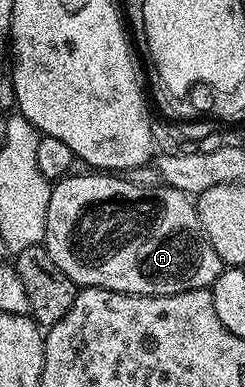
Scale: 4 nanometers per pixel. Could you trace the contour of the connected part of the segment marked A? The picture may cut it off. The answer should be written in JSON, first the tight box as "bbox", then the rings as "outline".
{"bbox":[44,173,223,295],"outline":[[[70,173],[64,179],[56,180],[52,184],[53,192],[51,201],[47,205],[47,225],[45,226],[44,247],[47,253],[51,253],[51,261],[71,277],[71,281],[76,283],[78,288],[82,287],[102,287],[108,291],[118,291],[124,295],[174,295],[184,291],[199,291],[212,288],[215,277],[223,270],[223,264],[219,253],[205,238],[201,231],[201,222],[197,216],[197,209],[194,200],[190,196],[176,191],[174,187],[156,185],[157,187],[140,187],[137,183],[128,183],[128,178],[118,177],[113,173],[87,173],[91,175],[77,175]]]}

